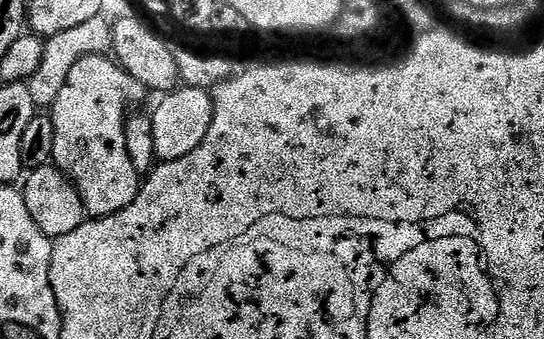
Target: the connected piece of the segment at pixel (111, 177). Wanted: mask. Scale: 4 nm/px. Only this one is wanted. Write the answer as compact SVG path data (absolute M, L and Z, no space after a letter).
M95 54L94 56L86 56L82 60L78 60L78 64L74 64L74 69L70 72L65 86L62 87L62 93L58 96L58 100L54 100L54 104L50 107L50 117L54 124L54 152L52 153L52 162L57 170L63 170L76 186L78 196L82 196L82 204L84 205L85 215L94 218L105 218L114 212L122 212L122 208L126 208L130 204L134 204L134 200L138 196L142 185L142 175L136 171L134 164L130 164L130 152L126 152L126 119L129 117L130 109L135 102L140 102L146 97L146 91L142 84L138 84L138 80L134 80L134 76L130 76L125 72L120 63L111 57Z

